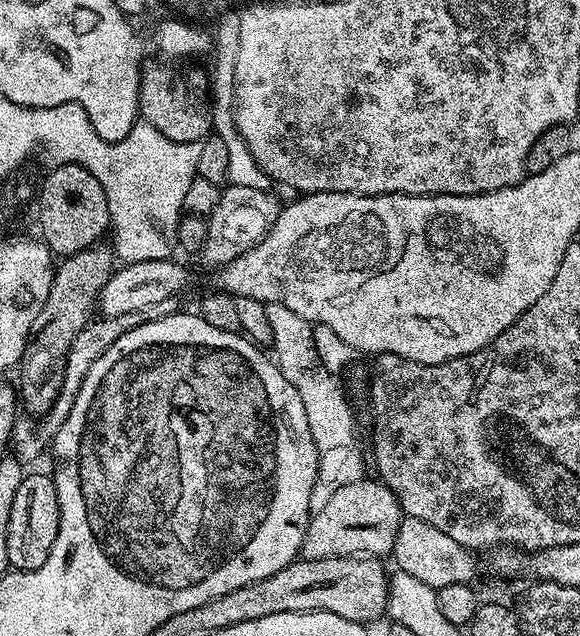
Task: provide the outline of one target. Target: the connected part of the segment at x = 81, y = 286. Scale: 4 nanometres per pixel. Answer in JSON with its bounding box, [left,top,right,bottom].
[18,246,114,417]

